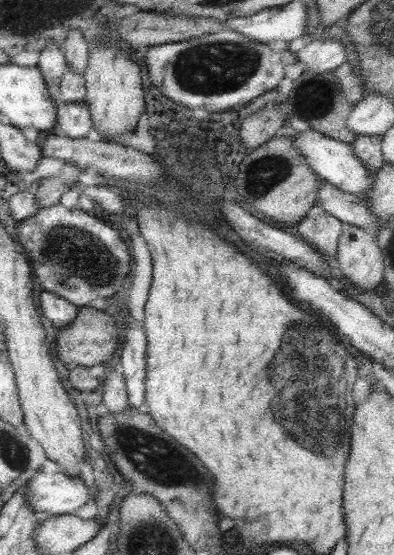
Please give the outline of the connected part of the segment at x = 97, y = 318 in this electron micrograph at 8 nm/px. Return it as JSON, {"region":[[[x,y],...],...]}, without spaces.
{"region":[[[78,308],[76,318],[57,330],[55,343],[57,357],[68,367],[66,382],[82,395],[92,392],[98,384],[101,384],[101,378],[92,378],[88,373],[87,367],[94,364],[107,364],[110,357],[118,346],[118,330],[116,330],[116,320],[104,311],[90,308]]]}

